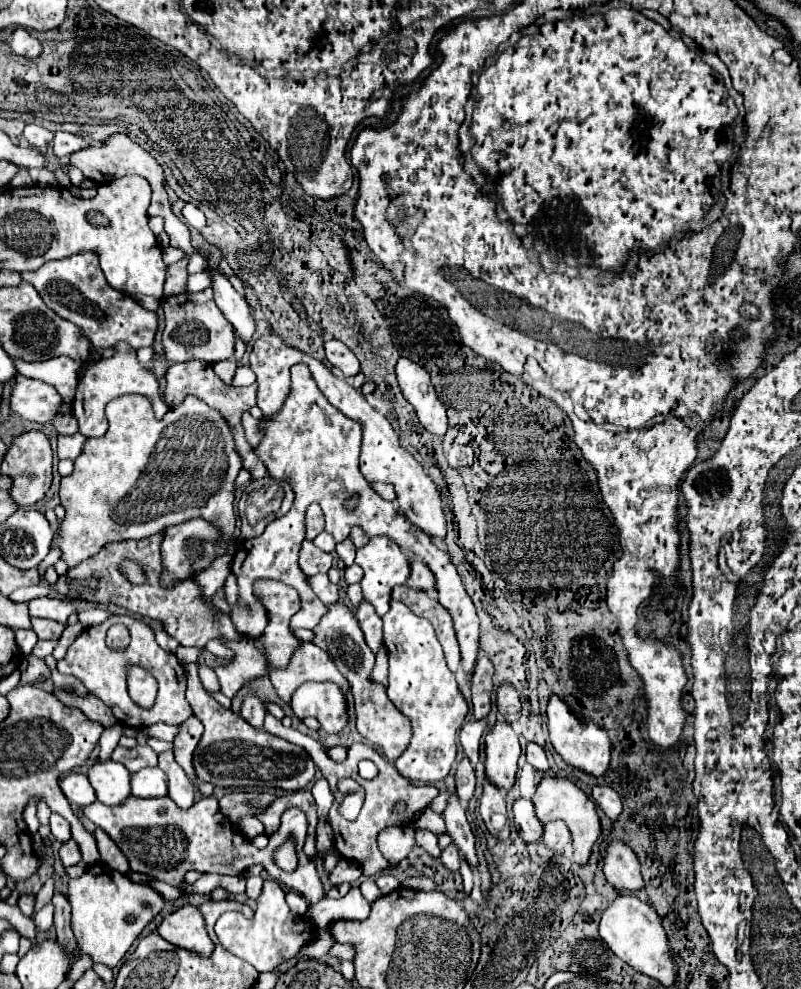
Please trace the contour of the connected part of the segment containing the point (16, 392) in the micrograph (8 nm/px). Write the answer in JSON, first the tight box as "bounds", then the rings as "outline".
{"bounds":[10,374,62,426],"outline":[[[22,374],[14,376],[14,386],[10,394],[10,410],[14,414],[44,426],[52,422],[54,416],[58,416],[60,404],[62,400],[54,386],[26,378]]]}

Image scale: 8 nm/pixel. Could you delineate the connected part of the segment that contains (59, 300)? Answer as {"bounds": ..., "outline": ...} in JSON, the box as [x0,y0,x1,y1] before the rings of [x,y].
{"bounds":[20,254,158,348],"outline":[[[74,254],[58,262],[46,262],[46,266],[42,266],[40,270],[22,272],[20,276],[24,282],[36,288],[50,310],[54,310],[60,318],[76,324],[82,334],[90,338],[94,348],[112,348],[122,340],[126,340],[134,348],[152,346],[154,334],[158,330],[156,312],[144,310],[134,298],[114,290],[102,274],[98,254]]]}

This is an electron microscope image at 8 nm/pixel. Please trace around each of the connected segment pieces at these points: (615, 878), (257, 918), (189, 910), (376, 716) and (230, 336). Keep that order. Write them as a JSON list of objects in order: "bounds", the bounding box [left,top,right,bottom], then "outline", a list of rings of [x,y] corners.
[{"bounds":[604,842,644,892],"outline":[[[612,842],[604,854],[604,874],[616,890],[638,892],[644,886],[638,858],[622,842]]]},{"bounds":[216,880,316,972],"outline":[[[264,880],[256,904],[258,908],[252,918],[244,918],[240,912],[222,914],[216,922],[216,936],[226,950],[250,962],[258,972],[272,972],[280,962],[294,958],[300,952],[300,948],[314,938],[316,928],[310,920],[294,914],[288,908],[284,900],[284,890],[276,880]]]},{"bounds":[158,904,214,956],"outline":[[[184,904],[182,908],[164,916],[162,924],[158,926],[158,934],[170,944],[198,952],[200,956],[206,956],[214,950],[212,940],[206,932],[204,918],[192,904]]]},{"bounds":[312,602,412,762],"outline":[[[334,602],[326,608],[328,608],[328,612],[322,616],[320,624],[314,628],[312,644],[326,650],[330,654],[330,658],[334,660],[334,664],[338,666],[340,674],[350,682],[358,732],[368,742],[372,742],[378,750],[382,750],[382,754],[388,760],[394,762],[410,744],[410,736],[412,736],[410,720],[406,716],[402,716],[400,710],[390,702],[390,698],[386,696],[386,688],[372,680],[370,672],[374,668],[374,652],[368,648],[354,612],[342,602]]]},{"bounds":[162,288,234,364],"outline":[[[210,288],[198,294],[184,292],[178,296],[164,298],[162,308],[166,314],[162,342],[164,342],[168,362],[208,360],[210,364],[214,364],[234,356],[234,328],[230,326],[230,322],[226,322],[224,314],[214,304]]]}]

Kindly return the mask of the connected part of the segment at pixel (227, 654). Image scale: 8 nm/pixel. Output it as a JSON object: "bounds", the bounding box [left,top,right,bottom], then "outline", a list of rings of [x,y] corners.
{"bounds":[205,639,234,660],"outline":[[[212,639],[210,640],[206,646],[205,649],[209,652],[213,653],[217,657],[221,657],[227,660],[233,659],[234,652],[230,650],[229,648],[225,647],[220,640]]]}

